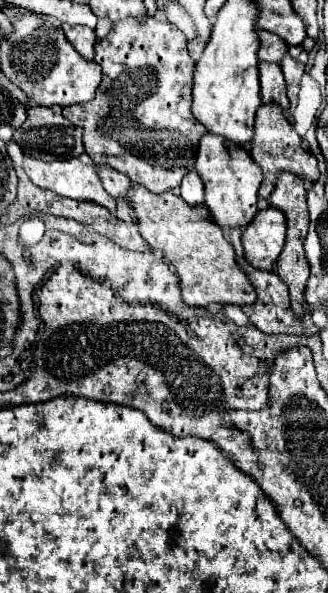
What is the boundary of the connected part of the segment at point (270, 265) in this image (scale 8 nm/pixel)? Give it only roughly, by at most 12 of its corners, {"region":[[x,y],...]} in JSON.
{"region":[[260,210],[242,234],[244,256],[274,270],[284,248],[286,218]]}

